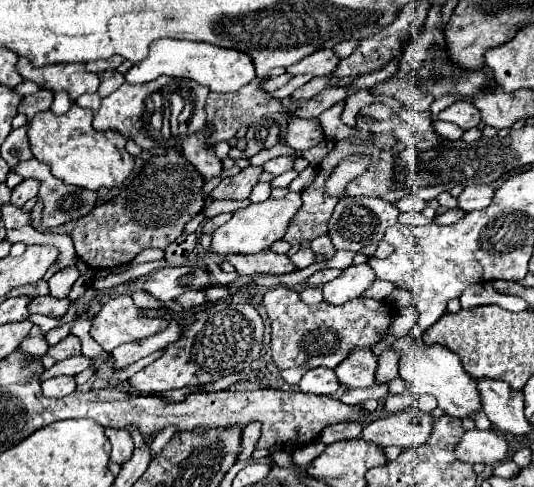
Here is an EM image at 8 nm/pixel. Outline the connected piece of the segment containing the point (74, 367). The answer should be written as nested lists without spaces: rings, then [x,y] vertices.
[[[79,355],[79,357],[69,357],[69,359],[65,359],[65,361],[55,363],[51,369],[45,369],[45,371],[39,375],[39,379],[43,381],[43,379],[49,379],[49,377],[57,377],[57,375],[77,375],[77,373],[81,373],[83,369],[87,369],[89,365],[91,365],[91,361],[89,361],[87,357],[83,357],[83,355]]]

